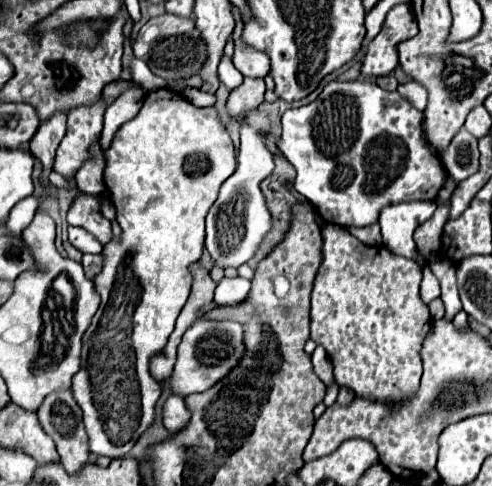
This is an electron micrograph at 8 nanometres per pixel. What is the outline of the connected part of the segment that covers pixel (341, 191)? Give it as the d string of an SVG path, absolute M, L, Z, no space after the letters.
M363 76L357 78L357 80L351 80L351 82L333 80L323 88L323 92L317 96L317 100L313 100L307 106L301 106L301 108L287 110L283 114L283 134L281 134L281 140L277 142L277 148L293 164L293 168L297 170L295 190L303 198L309 200L309 204L323 216L325 222L337 224L337 226L369 226L369 224L377 222L379 210L383 206L387 206L387 204L409 202L409 200L427 200L427 202L435 202L437 200L437 194L445 184L447 172L441 166L441 162L437 158L433 158L433 154L429 154L429 146L425 146L425 140L423 140L423 126L421 124L423 124L423 112L419 112L415 106L411 106L399 92L387 92L387 90L379 88L375 84L375 80L363 78Z

